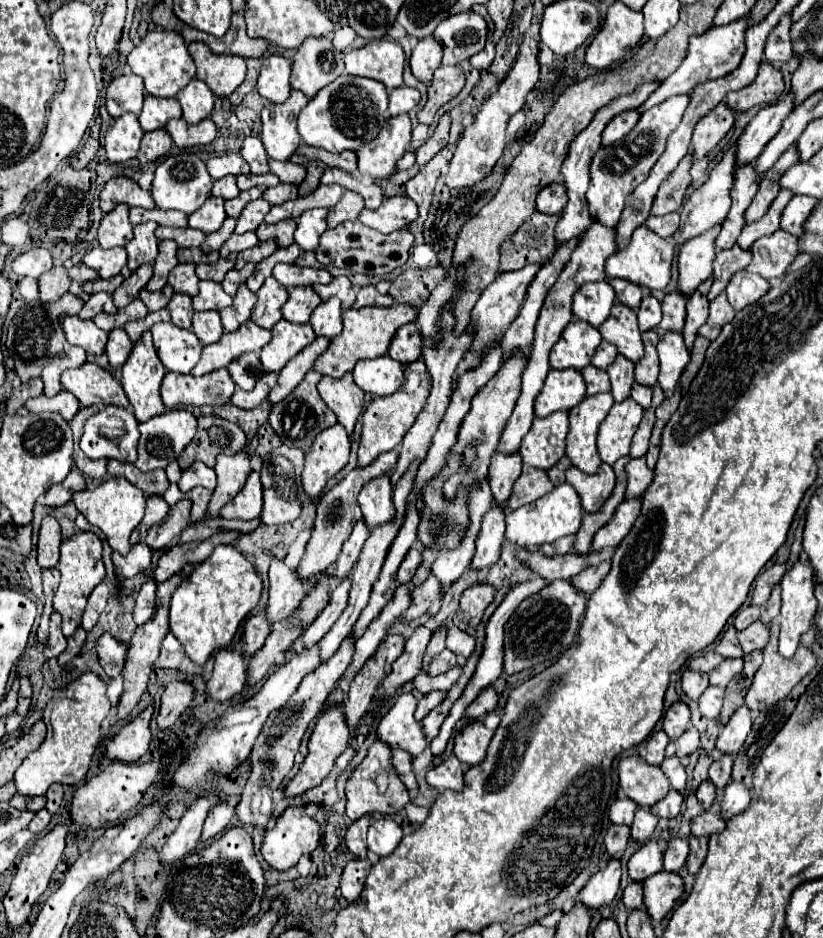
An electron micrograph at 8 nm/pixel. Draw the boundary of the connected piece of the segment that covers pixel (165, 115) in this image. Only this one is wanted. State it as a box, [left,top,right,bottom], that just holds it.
[139,95,181,131]

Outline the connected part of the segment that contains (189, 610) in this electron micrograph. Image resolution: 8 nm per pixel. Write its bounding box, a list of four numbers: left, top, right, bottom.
[169,545,261,665]

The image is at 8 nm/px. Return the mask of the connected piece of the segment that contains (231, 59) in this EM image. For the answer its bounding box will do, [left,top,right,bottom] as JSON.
[189,43,245,97]

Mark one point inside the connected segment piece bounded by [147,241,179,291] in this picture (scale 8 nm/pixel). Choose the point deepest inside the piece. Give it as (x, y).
(167, 259)

